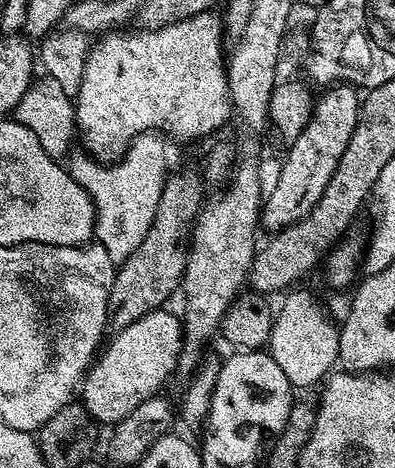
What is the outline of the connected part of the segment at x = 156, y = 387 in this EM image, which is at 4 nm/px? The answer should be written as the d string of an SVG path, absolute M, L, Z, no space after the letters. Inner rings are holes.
M161 307L142 315L130 327L119 330L112 342L103 346L98 359L93 360L84 374L82 403L93 421L112 427L126 418L140 403L161 392L168 376L176 373L176 361L180 358L182 321L179 316L167 313Z

